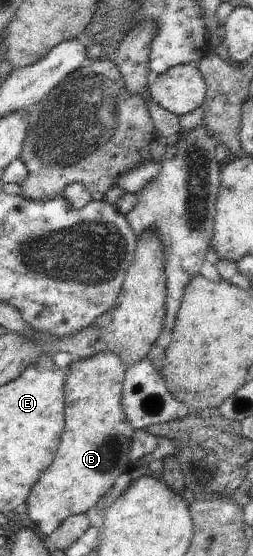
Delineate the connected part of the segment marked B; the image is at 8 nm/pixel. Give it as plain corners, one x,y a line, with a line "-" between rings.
106,351
78,362
71,362
65,380
65,425
52,464
44,471
26,497
28,518
38,526
40,536
50,536
70,515
86,513
102,500
117,478
127,469
128,451
135,433
121,405
123,380
127,368
116,353

